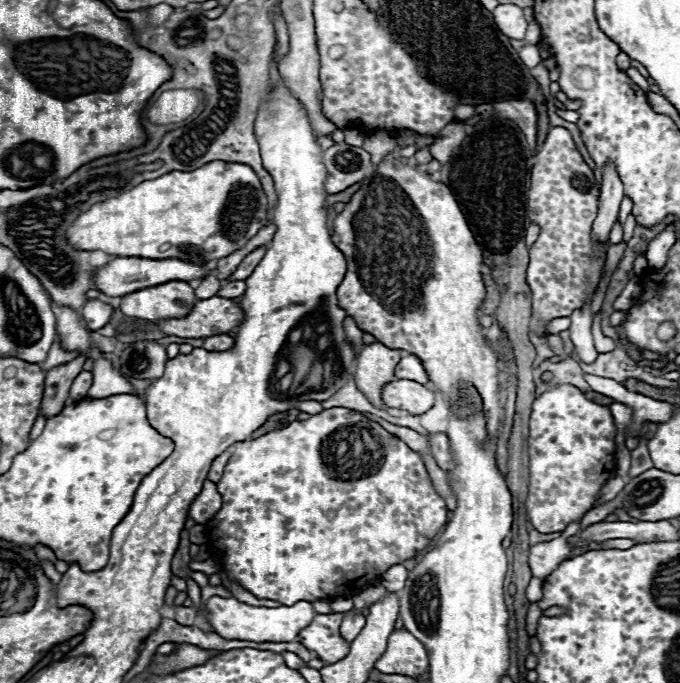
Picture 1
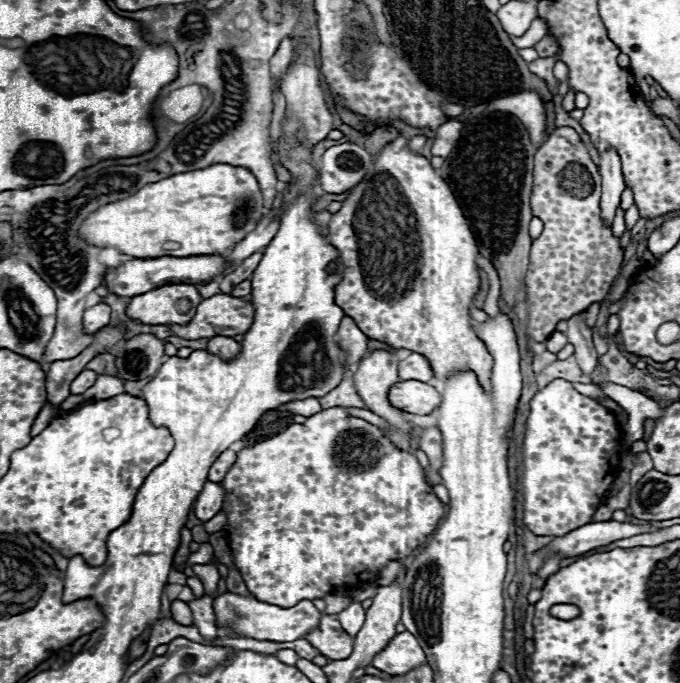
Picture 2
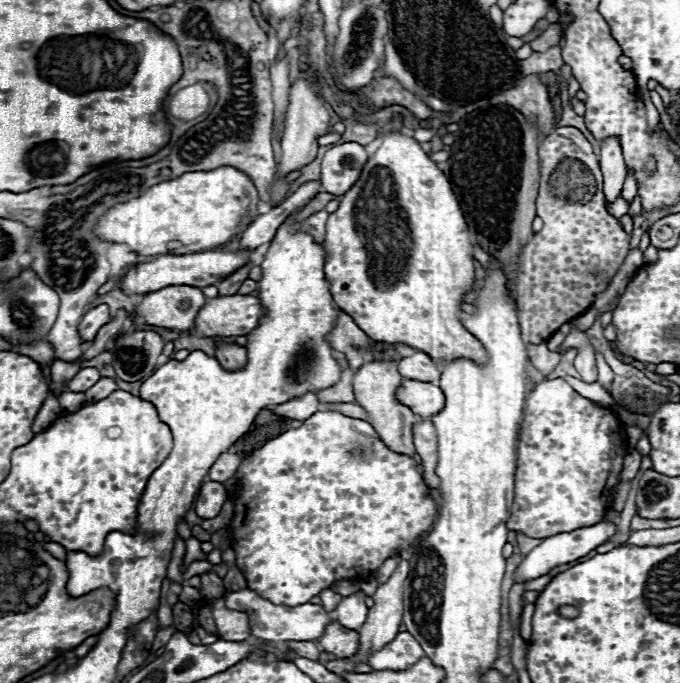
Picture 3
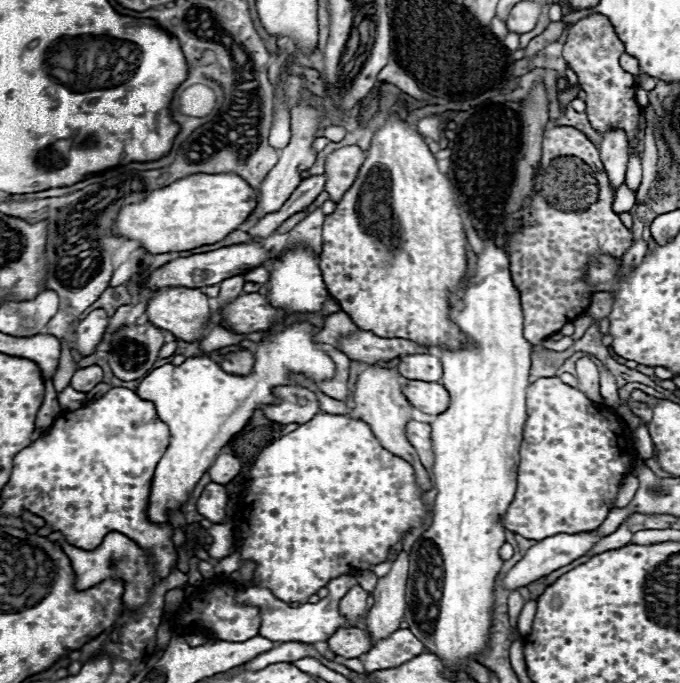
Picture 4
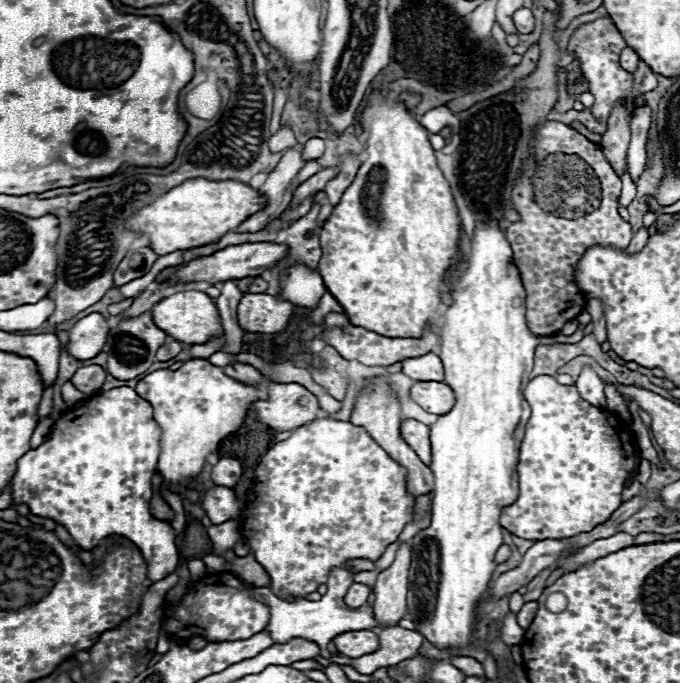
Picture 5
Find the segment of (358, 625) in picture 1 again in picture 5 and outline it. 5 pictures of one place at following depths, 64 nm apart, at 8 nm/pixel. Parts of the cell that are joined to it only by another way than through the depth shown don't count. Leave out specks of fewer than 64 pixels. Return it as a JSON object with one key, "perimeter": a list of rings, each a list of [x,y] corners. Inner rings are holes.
{"perimeter":[[[352,584],[348,588],[348,594],[344,596],[344,602],[348,608],[360,608],[362,604],[366,604],[370,592],[372,592],[372,588],[368,588],[366,584]]]}

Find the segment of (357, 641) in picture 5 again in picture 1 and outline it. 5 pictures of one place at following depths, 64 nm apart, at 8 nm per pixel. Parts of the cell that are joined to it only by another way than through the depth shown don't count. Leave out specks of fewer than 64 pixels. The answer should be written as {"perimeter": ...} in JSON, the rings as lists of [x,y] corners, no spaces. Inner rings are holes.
{"perimeter":[[[318,614],[300,632],[300,642],[326,664],[334,664],[348,654],[348,644],[340,640],[342,618],[344,614]]]}

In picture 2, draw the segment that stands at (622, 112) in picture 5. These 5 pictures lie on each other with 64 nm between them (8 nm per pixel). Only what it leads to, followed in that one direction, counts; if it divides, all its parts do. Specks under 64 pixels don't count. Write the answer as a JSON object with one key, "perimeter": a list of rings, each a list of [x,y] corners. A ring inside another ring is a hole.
{"perimeter":[[[608,150],[600,158],[600,176],[602,176],[602,198],[600,198],[600,218],[606,226],[612,224],[616,208],[620,206],[620,196],[626,188],[620,168],[620,158],[614,150]]]}

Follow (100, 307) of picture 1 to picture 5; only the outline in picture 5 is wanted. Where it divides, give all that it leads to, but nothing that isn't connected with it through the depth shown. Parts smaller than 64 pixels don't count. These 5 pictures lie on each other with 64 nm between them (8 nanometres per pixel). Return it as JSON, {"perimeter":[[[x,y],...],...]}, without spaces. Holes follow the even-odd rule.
{"perimeter":[[[100,312],[88,314],[86,318],[78,320],[72,326],[68,352],[78,360],[94,358],[102,350],[108,330],[110,330],[110,326],[108,326],[106,316],[102,316]]]}

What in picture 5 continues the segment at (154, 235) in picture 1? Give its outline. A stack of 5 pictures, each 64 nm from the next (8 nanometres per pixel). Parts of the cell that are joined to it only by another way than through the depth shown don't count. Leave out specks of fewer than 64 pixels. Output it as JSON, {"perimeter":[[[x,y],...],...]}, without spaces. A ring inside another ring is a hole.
{"perimeter":[[[190,178],[160,194],[152,204],[136,210],[126,218],[124,226],[130,232],[146,234],[150,238],[150,248],[162,256],[174,250],[190,250],[212,244],[240,226],[248,216],[252,216],[252,212],[258,212],[262,206],[264,196],[260,196],[258,190],[244,182]]]}

